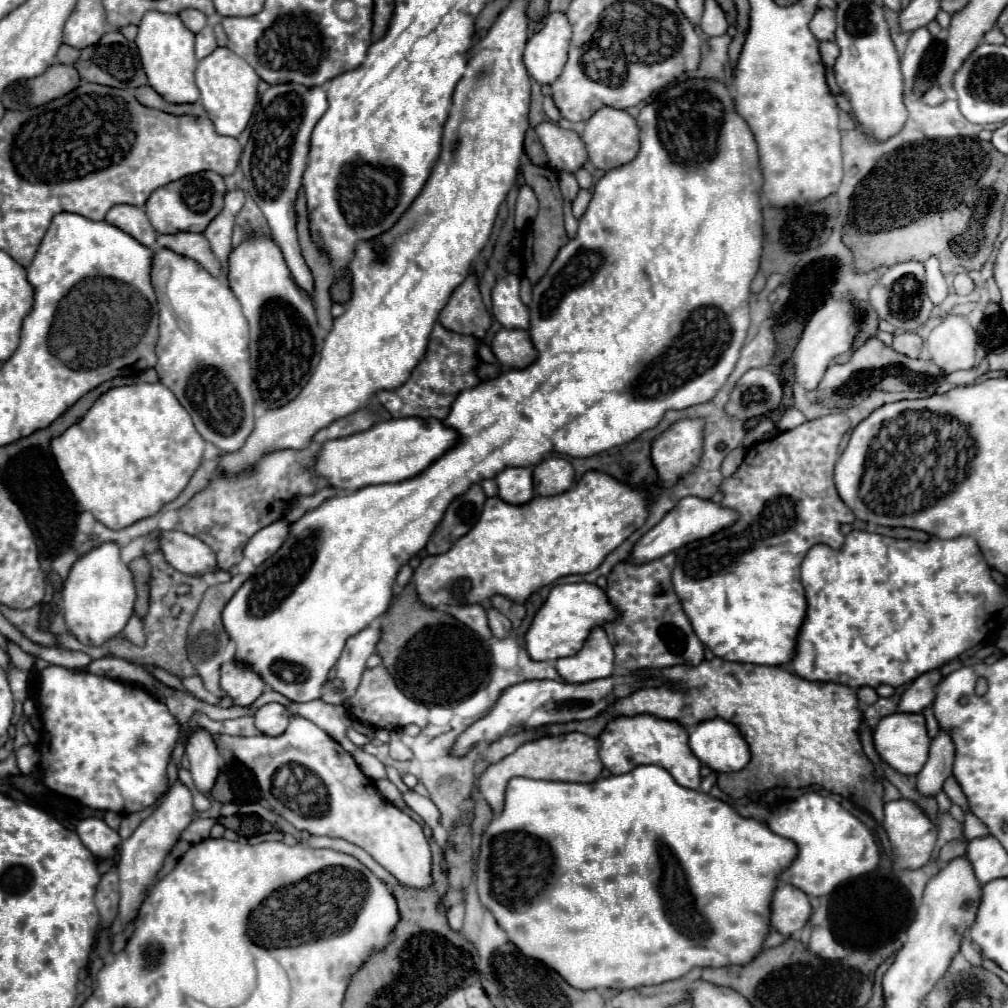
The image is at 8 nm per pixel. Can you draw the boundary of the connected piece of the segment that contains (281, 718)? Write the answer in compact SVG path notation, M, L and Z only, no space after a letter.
M267 703L255 713L255 727L263 735L281 735L287 729L289 711L281 703Z

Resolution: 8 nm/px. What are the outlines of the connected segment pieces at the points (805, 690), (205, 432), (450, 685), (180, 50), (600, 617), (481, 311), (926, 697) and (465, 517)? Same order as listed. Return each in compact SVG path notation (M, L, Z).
M711 659L701 661L699 665L673 665L665 669L639 669L633 671L635 675L643 677L657 677L661 681L659 687L639 687L631 695L617 699L609 711L585 719L585 721L569 721L569 723L555 723L541 727L547 735L563 735L569 731L581 731L585 735L599 737L607 723L615 717L633 717L633 715L653 715L657 719L677 721L683 727L695 727L709 719L725 719L733 723L743 739L747 741L751 749L751 761L747 767L743 767L739 773L727 773L717 775L717 785L721 791L731 795L733 799L745 797L749 791L767 791L771 787L809 787L819 785L831 793L837 793L841 797L855 797L855 803L861 807L867 807L867 811L873 813L875 821L881 823L883 817L883 787L873 777L873 765L865 757L861 743L859 743L859 723L861 723L861 709L857 703L857 693L853 687L841 685L841 683L821 683L821 681L807 681L795 673L789 673L783 667L765 667L765 665L747 665L747 663L731 663L725 659Z
M171 249L153 251L151 281L159 301L159 341L157 365L159 381L173 391L177 401L191 413L191 419L205 441L211 441L221 451L239 451L253 431L253 393L249 367L249 325L241 311L239 299L229 289L227 281L213 277L195 259L183 257Z
M413 583L403 589L403 593L383 615L381 629L387 633L381 635L377 653L383 657L383 665L395 677L401 691L405 691L411 699L447 705L463 701L487 685L491 661L489 655L485 655L487 649L483 639L449 613L427 607L419 601Z
M147 11L139 23L137 33L137 49L141 63L145 67L149 85L169 103L195 103L199 99L199 91L195 85L195 33L191 33L179 19L179 15L169 15L161 11Z
M593 583L555 585L547 601L535 613L533 623L525 635L527 655L533 661L555 661L559 657L575 655L581 649L581 643L585 643L585 635L589 635L589 631L597 627L597 623L603 625L609 619L613 619L613 607L609 607L605 591L601 591L597 585Z
M473 273L465 279L465 283L461 283L461 287L457 287L457 291L453 291L449 303L439 315L439 323L447 331L483 339L491 327L491 317L481 303L481 293L477 289L477 279Z
M927 671L925 675L917 677L901 695L901 701L897 705L899 713L921 713L925 707L929 707L935 699L935 685L941 681L939 671Z
M473 485L467 493L457 497L445 511L443 521L433 531L429 543L427 543L427 555L441 555L447 553L459 537L467 535L475 523L479 521L483 513L487 497L481 489L481 485Z

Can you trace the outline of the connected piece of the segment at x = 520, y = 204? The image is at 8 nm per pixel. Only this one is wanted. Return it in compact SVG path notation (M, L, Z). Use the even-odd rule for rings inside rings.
M523 185L519 189L519 197L517 197L517 211L521 213L521 209L525 211L525 215L537 211L537 197L535 197L533 189L527 187L527 185Z

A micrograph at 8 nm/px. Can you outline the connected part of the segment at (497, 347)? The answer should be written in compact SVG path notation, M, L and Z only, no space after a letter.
M499 329L493 337L491 351L501 365L511 369L523 369L537 357L531 337L525 329Z

